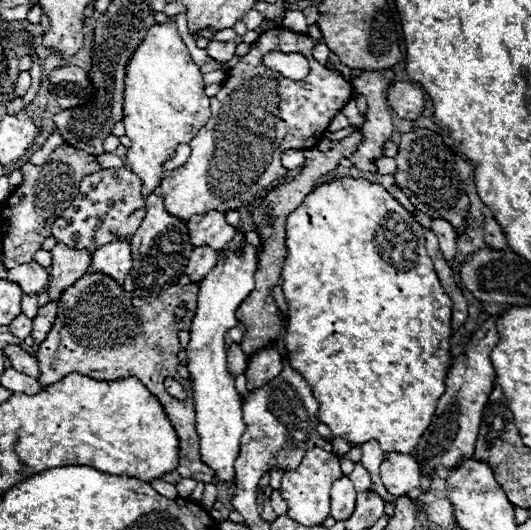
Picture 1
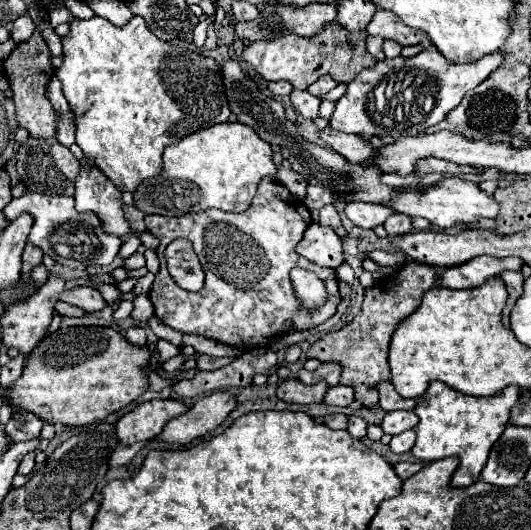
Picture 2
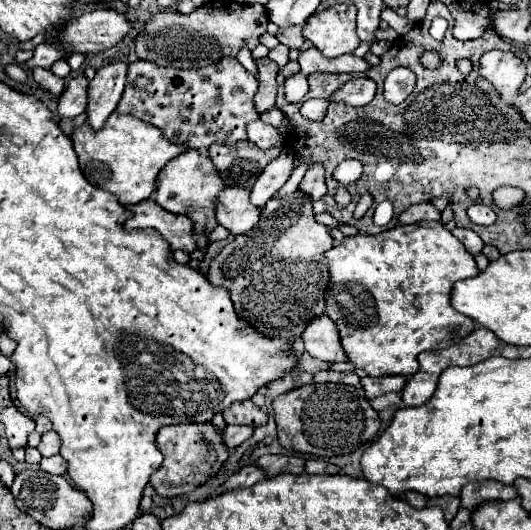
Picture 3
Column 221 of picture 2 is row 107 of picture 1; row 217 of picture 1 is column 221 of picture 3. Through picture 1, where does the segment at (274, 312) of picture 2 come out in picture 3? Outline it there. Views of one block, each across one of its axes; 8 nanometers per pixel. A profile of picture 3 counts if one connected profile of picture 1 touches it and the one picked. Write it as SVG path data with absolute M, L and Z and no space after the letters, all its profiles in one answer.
M186 150L182 156L176 156L170 160L168 166L162 168L158 184L156 184L156 202L174 214L184 214L194 222L194 240L198 244L198 250L208 248L208 232L212 232L218 226L216 220L216 196L224 190L224 180L216 172L216 166L212 164L210 156L196 150Z

